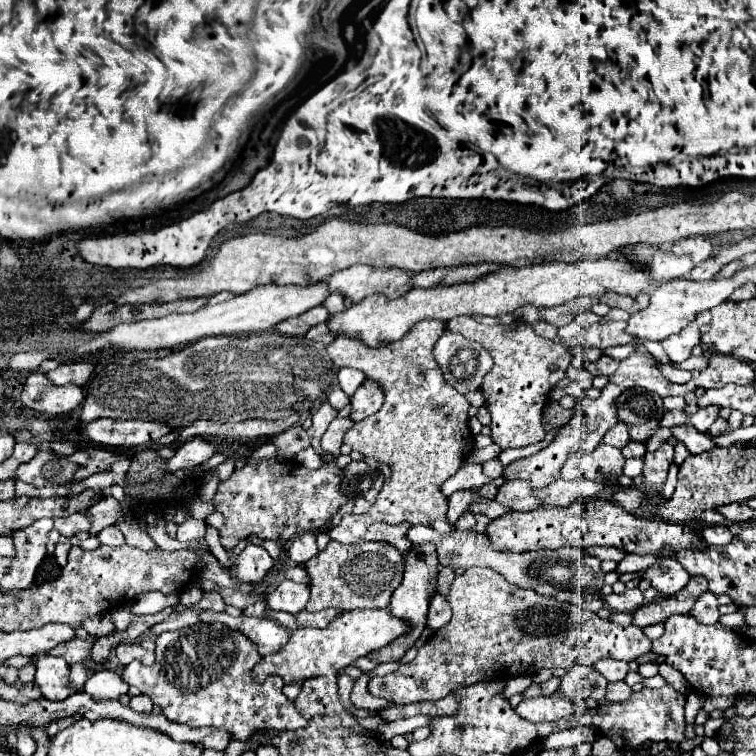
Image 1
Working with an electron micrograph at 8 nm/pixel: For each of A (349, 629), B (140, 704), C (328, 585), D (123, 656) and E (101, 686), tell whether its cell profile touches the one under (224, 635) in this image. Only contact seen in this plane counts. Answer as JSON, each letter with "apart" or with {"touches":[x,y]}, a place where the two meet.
{"A":{"touches":[268,678]},"B":{"touches":[148,697]},"C":"apart","D":{"touches":[143,662]},"E":{"touches":[124,680]}}

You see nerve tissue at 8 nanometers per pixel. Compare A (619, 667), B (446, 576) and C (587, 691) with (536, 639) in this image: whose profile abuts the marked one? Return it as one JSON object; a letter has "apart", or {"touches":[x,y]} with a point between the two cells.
{"A":{"touches":[611,658]},"B":{"touches":[450,585]},"C":{"touches":[581,664]}}

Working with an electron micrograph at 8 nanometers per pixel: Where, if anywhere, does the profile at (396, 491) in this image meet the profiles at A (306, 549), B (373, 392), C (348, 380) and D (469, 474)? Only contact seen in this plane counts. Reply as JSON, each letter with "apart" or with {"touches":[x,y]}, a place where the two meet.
{"A":"apart","B":{"touches":[382,402]},"C":{"touches":[354,368]},"D":{"touches":[450,477]}}

